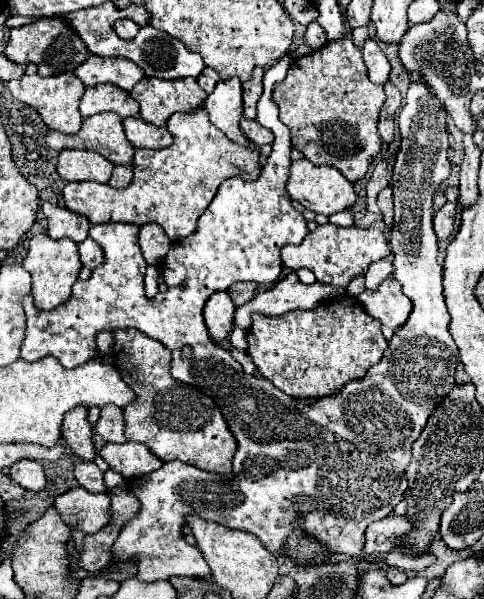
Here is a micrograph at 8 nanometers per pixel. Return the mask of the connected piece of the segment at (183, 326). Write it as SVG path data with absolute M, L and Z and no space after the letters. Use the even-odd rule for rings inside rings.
M286 55L278 63L268 67L264 73L264 93L258 99L256 121L274 133L274 143L272 153L268 155L266 165L262 167L262 175L256 181L244 181L238 177L226 179L208 209L200 215L198 229L192 235L172 243L164 260L163 278L167 285L166 293L156 295L154 299L148 299L144 295L146 261L138 247L138 225L104 223L90 227L90 237L104 251L104 265L96 267L90 279L76 281L72 297L64 305L52 311L40 311L36 309L32 295L26 295L22 301L26 313L26 337L20 349L20 357L24 361L38 361L46 355L52 355L58 357L66 369L74 369L90 361L90 353L96 351L96 335L102 329L114 331L120 327L136 327L138 331L164 343L164 347L172 351L170 375L212 397L222 409L222 415L238 441L238 451L234 455L232 489L200 489L200 471L192 471L192 467L182 461L168 461L162 465L162 469L130 480L129 486L134 483L134 494L140 501L140 513L124 525L114 545L116 561L126 561L132 557L136 559L140 581L158 581L168 579L172 575L210 575L210 567L206 565L202 553L196 547L186 545L184 541L184 515L198 515L230 529L248 529L248 533L254 533L270 553L280 553L284 549L288 533L296 525L300 525L304 533L310 533L332 553L358 557L364 547L366 527L372 521L388 517L394 507L404 499L404 491L408 489L406 469L412 457L412 443L418 439L432 411L440 405L440 401L450 393L452 385L456 383L454 377L458 367L458 349L448 331L450 313L442 295L442 265L436 259L438 239L432 229L432 197L436 187L442 185L450 171L450 161L446 155L446 111L422 81L410 83L406 105L400 113L402 145L390 179L394 191L394 227L388 239L394 257L392 277L402 285L402 293L408 299L414 299L414 307L408 321L392 335L382 361L370 367L364 379L350 381L342 391L332 393L330 397L322 397L320 401L316 401L316 405L300 405L292 397L284 395L280 389L272 387L266 379L258 379L254 375L244 373L242 365L230 355L230 351L218 347L208 337L202 317L202 309L208 297L214 291L226 291L236 281L254 281L258 285L274 283L280 275L280 249L288 243L302 243L308 233L306 219L292 207L290 195L286 191L292 151L290 129L278 119L278 105L272 101L274 85L284 81L290 61L292 59ZM184 345L192 347L190 359L184 359L180 355Z

